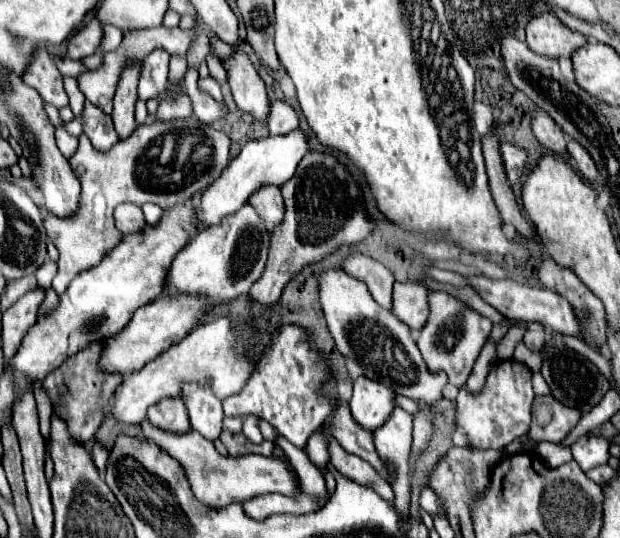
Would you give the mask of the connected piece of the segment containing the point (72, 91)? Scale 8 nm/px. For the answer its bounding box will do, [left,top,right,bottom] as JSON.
[64,77,86,118]

